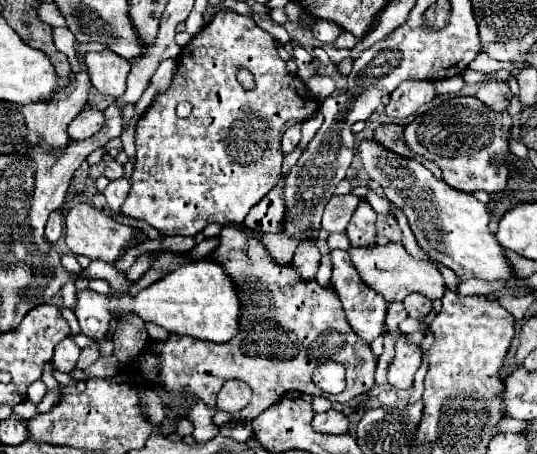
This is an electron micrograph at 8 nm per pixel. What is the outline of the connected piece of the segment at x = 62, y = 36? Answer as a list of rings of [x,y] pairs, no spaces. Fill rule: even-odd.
[[[54,27],[52,29],[52,41],[54,41],[54,45],[56,45],[58,51],[68,56],[73,73],[77,73],[80,65],[75,52],[74,35],[70,33],[70,29],[66,29],[66,27]]]

